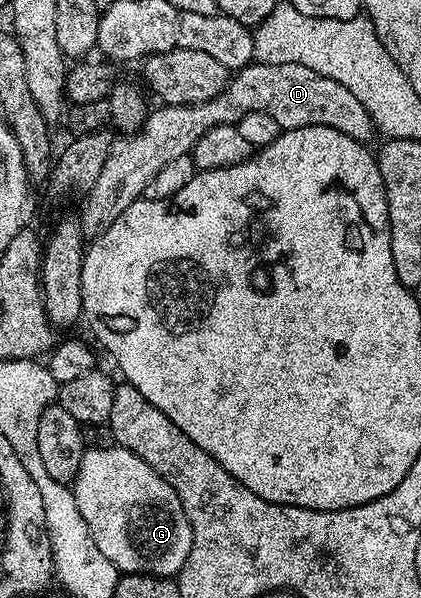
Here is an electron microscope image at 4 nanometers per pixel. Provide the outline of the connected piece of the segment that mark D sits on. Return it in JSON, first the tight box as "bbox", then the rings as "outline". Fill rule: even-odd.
{"bbox":[80,62,376,236],"outline":[[[254,62],[237,71],[224,92],[212,100],[188,106],[162,104],[157,108],[159,110],[151,109],[147,113],[146,123],[135,134],[115,137],[112,152],[108,152],[100,176],[96,176],[96,184],[84,198],[86,207],[80,213],[83,235],[97,236],[112,228],[114,221],[145,195],[147,184],[164,164],[176,160],[176,156],[189,154],[196,140],[200,140],[210,128],[233,126],[248,116],[248,112],[268,112],[282,130],[331,126],[336,132],[344,132],[363,144],[369,143],[369,138],[376,134],[374,121],[368,116],[364,104],[360,104],[344,84],[336,84],[336,80],[328,80],[328,76],[320,76],[320,72],[312,72],[312,68],[304,64]]]}

